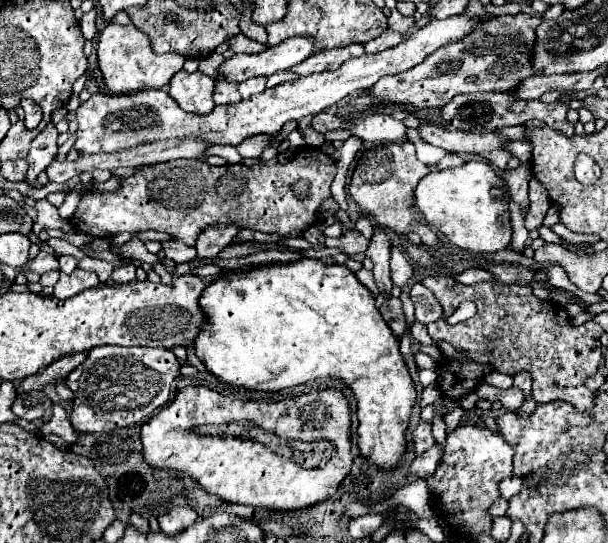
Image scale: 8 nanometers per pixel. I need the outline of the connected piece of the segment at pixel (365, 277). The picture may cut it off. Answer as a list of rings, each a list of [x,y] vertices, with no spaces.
[[[363,268],[358,270],[355,274],[358,280],[371,291],[374,297],[377,297],[380,294],[380,291],[374,281],[372,271]]]

